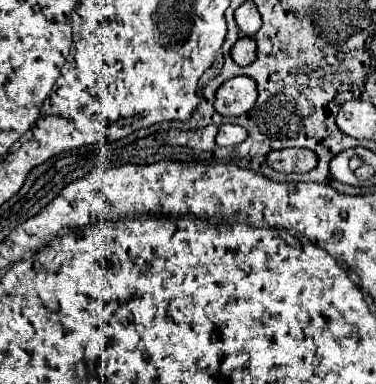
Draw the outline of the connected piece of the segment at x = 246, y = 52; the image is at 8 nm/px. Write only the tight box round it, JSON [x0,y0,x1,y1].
[230,37,256,67]

